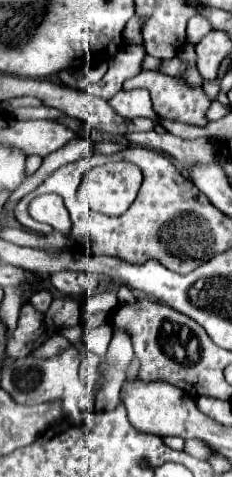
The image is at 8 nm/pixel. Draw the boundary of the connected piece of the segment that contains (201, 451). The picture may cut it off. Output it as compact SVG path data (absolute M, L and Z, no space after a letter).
M186 439L186 453L190 453L196 459L202 459L202 461L206 461L212 455L208 445L204 445L202 441L194 441L194 439Z

